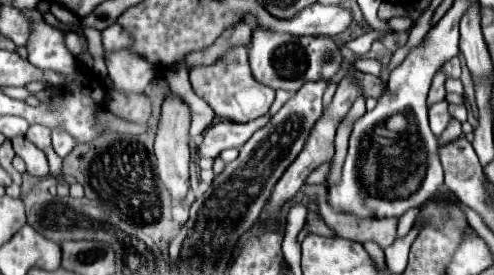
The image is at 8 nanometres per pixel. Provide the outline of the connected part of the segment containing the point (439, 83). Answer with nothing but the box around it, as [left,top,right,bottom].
[427,71,445,107]

